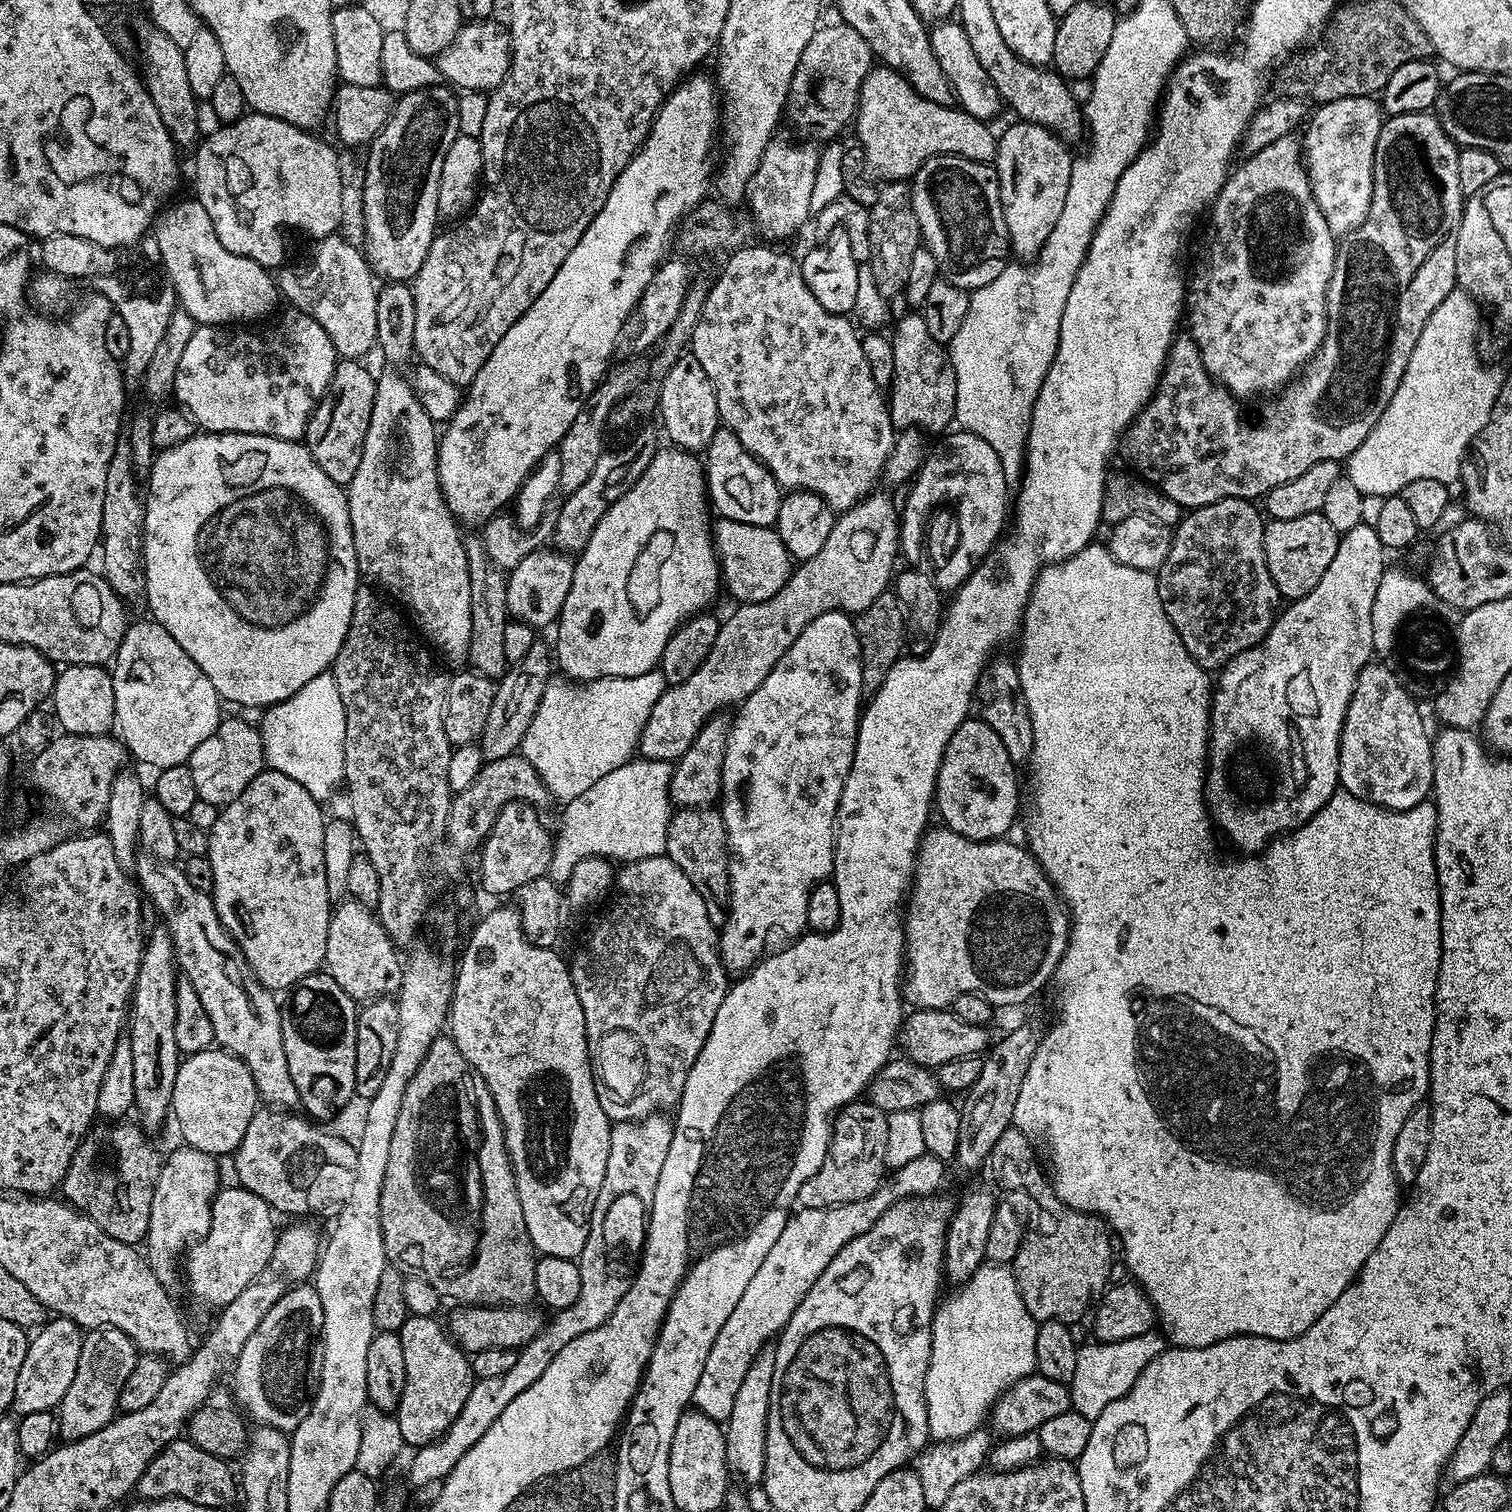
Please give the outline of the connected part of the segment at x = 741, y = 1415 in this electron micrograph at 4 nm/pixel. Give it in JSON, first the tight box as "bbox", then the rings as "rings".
{"bbox":[726,1343,777,1484],"rings":[[[773,1343],[755,1356],[743,1384],[735,1395],[734,1409],[726,1421],[727,1460],[729,1469],[750,1484],[761,1483],[764,1477],[766,1430],[768,1429],[770,1389],[773,1386],[777,1352]]]}

